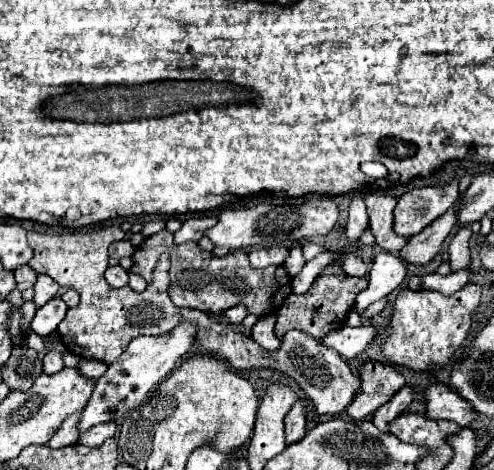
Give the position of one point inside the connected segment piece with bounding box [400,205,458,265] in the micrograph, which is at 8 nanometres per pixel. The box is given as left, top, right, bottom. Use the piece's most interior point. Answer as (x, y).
(421, 248)

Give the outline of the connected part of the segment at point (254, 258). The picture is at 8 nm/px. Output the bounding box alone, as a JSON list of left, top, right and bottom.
[250,245,288,269]

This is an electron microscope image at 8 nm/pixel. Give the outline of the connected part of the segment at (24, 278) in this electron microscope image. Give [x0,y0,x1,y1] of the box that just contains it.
[14,265,38,291]

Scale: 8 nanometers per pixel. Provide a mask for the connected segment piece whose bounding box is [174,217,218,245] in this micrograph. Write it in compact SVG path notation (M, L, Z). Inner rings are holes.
M192 217L188 221L184 221L182 229L174 235L174 241L180 245L180 243L186 243L186 241L200 241L204 237L204 231L214 227L218 223L218 217Z

